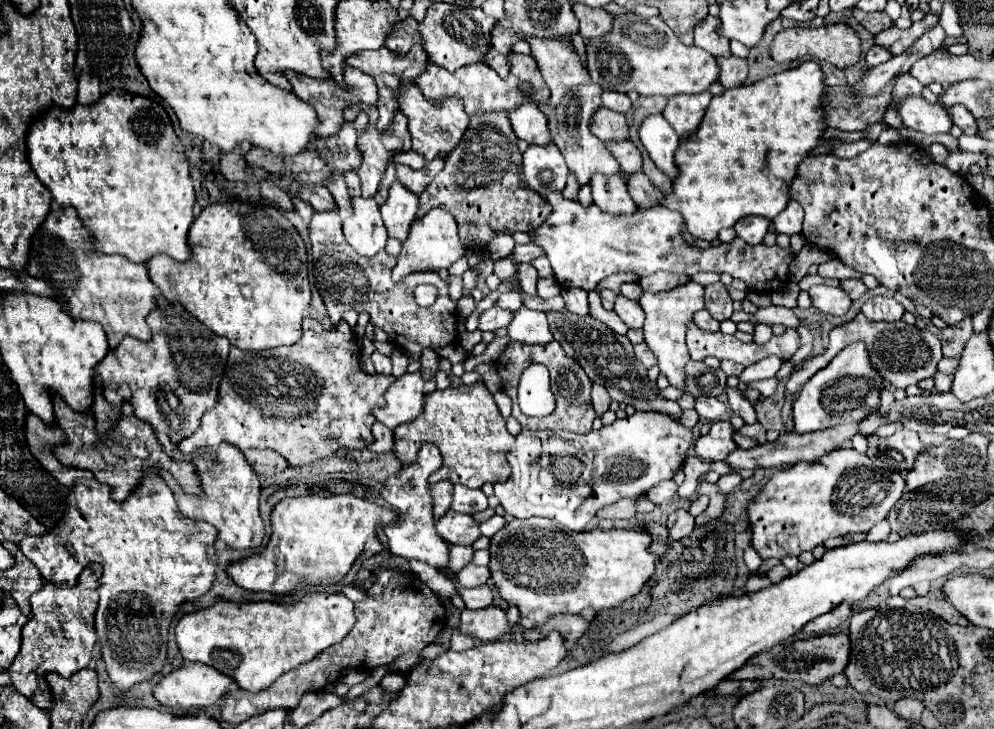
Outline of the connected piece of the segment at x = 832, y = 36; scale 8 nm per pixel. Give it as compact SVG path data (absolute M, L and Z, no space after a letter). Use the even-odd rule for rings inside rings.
M832 24L824 28L788 28L782 30L770 48L770 54L776 62L792 62L796 58L814 56L818 60L826 60L838 68L854 66L862 56L862 42L860 36L846 24Z

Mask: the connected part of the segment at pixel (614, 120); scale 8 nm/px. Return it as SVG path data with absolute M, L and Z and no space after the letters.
M600 108L594 114L594 124L592 132L594 136L598 136L602 142L624 142L628 140L628 122L624 114L618 112L610 112L608 108Z

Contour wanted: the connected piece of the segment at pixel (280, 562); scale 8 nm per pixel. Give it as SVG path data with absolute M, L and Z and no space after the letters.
M354 494L284 498L272 512L272 538L262 554L228 566L228 576L252 592L294 594L338 584L362 554L364 544L376 536L378 524L398 520L394 510L376 506Z

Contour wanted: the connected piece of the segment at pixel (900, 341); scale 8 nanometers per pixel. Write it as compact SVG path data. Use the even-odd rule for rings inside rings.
M858 314L852 322L846 322L838 328L834 328L830 332L830 338L832 338L832 342L830 342L830 346L826 348L824 354L820 354L816 358L810 358L810 360L804 360L796 368L796 372L790 376L786 386L792 394L796 394L806 380L810 380L818 370L826 368L836 354L840 354L846 346L850 346L854 342L864 342L866 344L872 368L878 370L878 374L882 376L886 386L894 386L894 388L906 388L910 384L918 384L924 378L932 378L936 374L936 364L942 358L940 340L932 332L910 326L904 320L892 322L892 324L890 322L870 322L870 320L866 320L866 316Z

